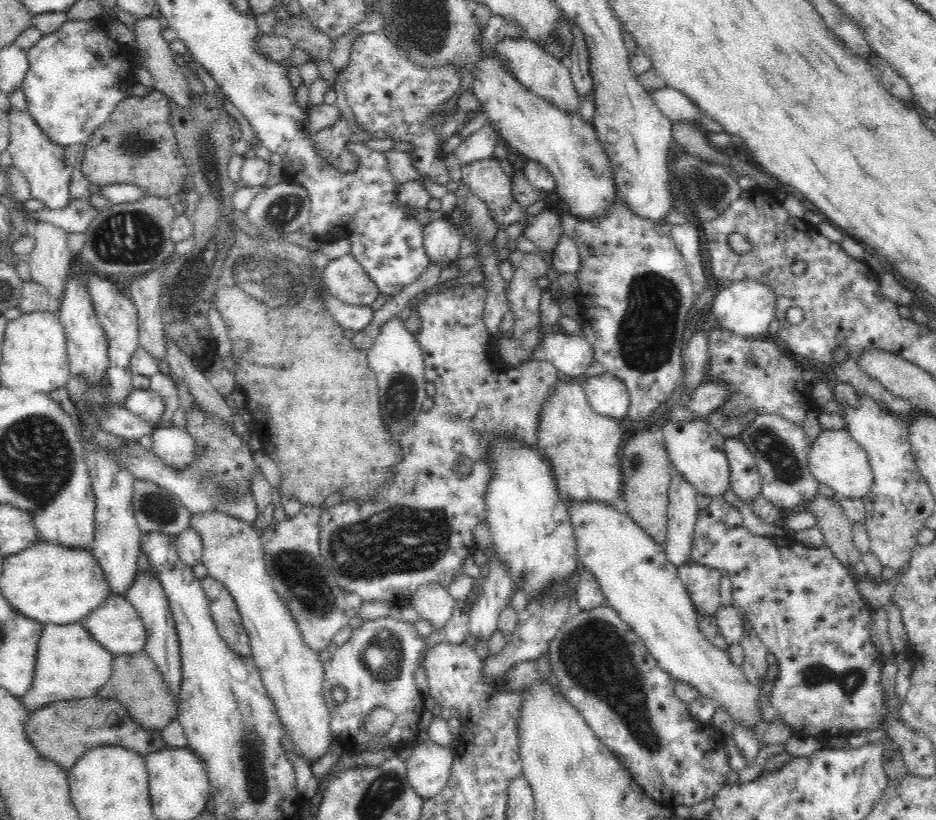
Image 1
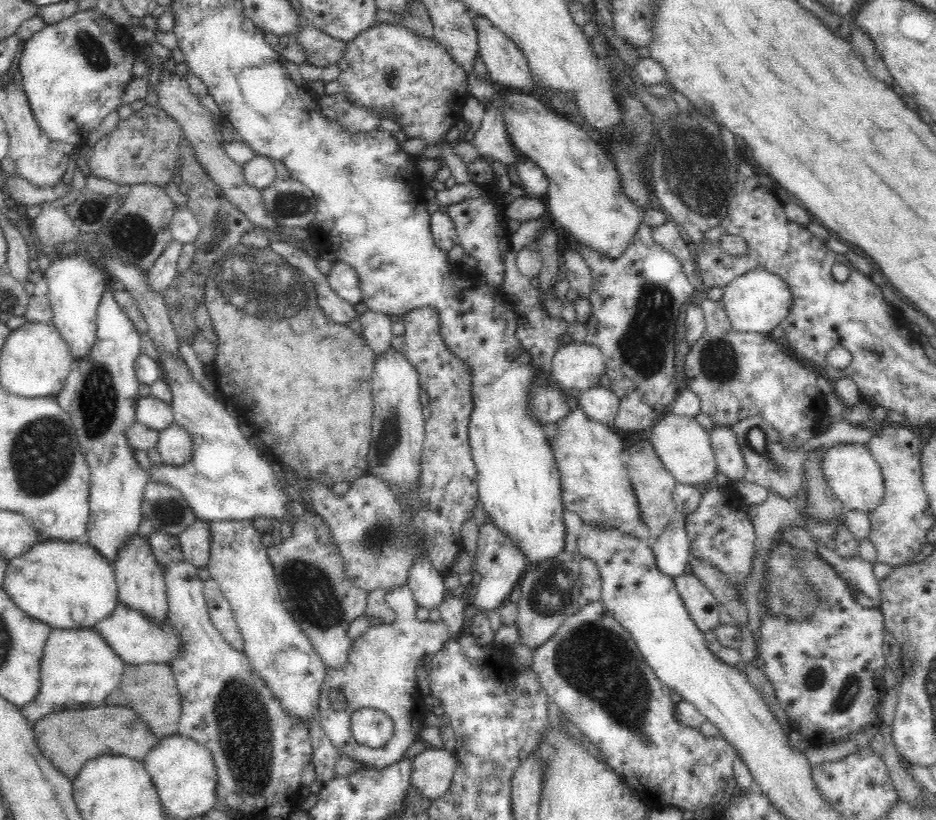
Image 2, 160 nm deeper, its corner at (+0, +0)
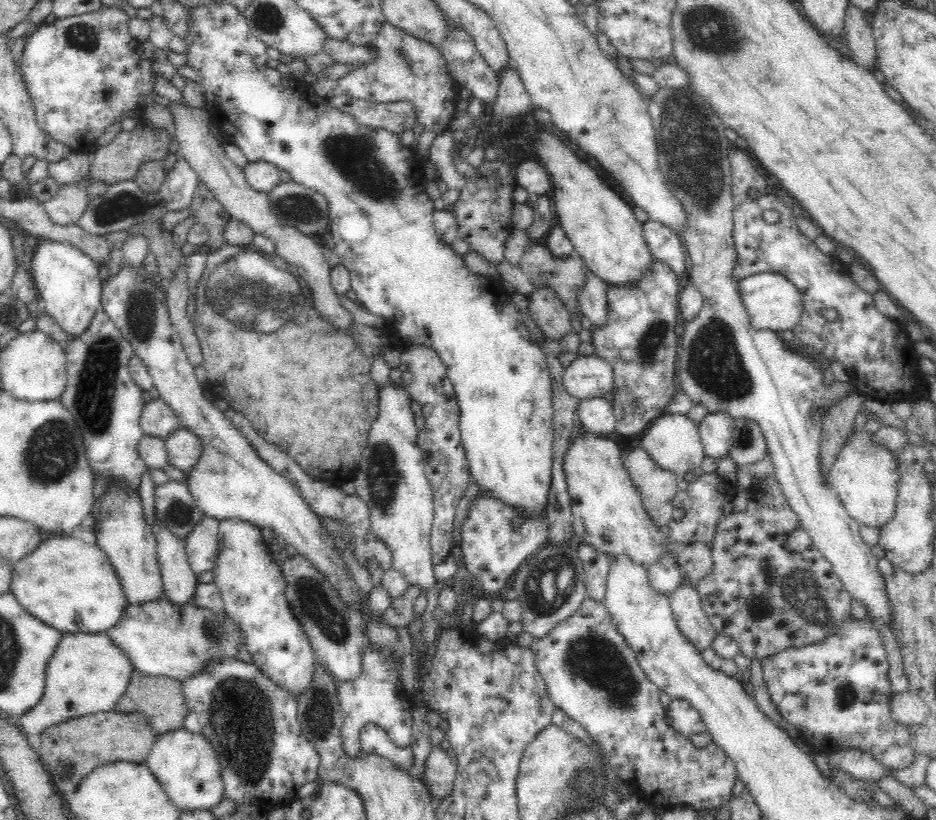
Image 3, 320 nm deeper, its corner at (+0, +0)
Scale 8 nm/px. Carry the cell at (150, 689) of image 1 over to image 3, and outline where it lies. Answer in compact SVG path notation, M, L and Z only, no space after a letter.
M134 670L126 692L119 698L115 710L123 713L142 713L157 735L182 728L187 715L182 683L172 678L146 676Z

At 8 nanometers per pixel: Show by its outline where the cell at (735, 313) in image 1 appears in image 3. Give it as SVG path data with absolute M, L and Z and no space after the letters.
M759 272L738 280L739 291L744 306L751 316L756 329L773 330L780 334L793 330L799 323L803 311L803 296L798 287L781 274Z

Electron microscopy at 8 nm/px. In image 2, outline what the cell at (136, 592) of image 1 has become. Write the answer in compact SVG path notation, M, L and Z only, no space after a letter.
M137 533L125 539L124 544L116 552L116 560L113 561L113 566L119 602L131 609L147 614L154 622L166 620L168 601L163 568L159 565L156 555L152 552L148 537L140 536Z

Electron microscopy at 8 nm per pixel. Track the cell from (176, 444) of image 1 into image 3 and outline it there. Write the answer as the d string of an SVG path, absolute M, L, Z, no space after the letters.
M183 428L167 436L165 445L170 466L175 466L183 472L191 471L198 465L204 452L200 438Z

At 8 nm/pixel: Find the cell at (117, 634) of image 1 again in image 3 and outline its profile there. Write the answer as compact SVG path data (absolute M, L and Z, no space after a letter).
M167 598L129 603L119 623L107 633L128 656L134 670L181 683L202 674L212 663L239 659L239 648L245 646L245 635L225 611L208 610L193 600L184 604L176 604Z

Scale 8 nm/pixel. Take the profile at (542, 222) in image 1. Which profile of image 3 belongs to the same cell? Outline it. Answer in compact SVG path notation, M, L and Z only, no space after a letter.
M540 287L532 291L527 300L531 318L535 320L546 339L561 341L563 336L571 331L568 311L552 289Z

